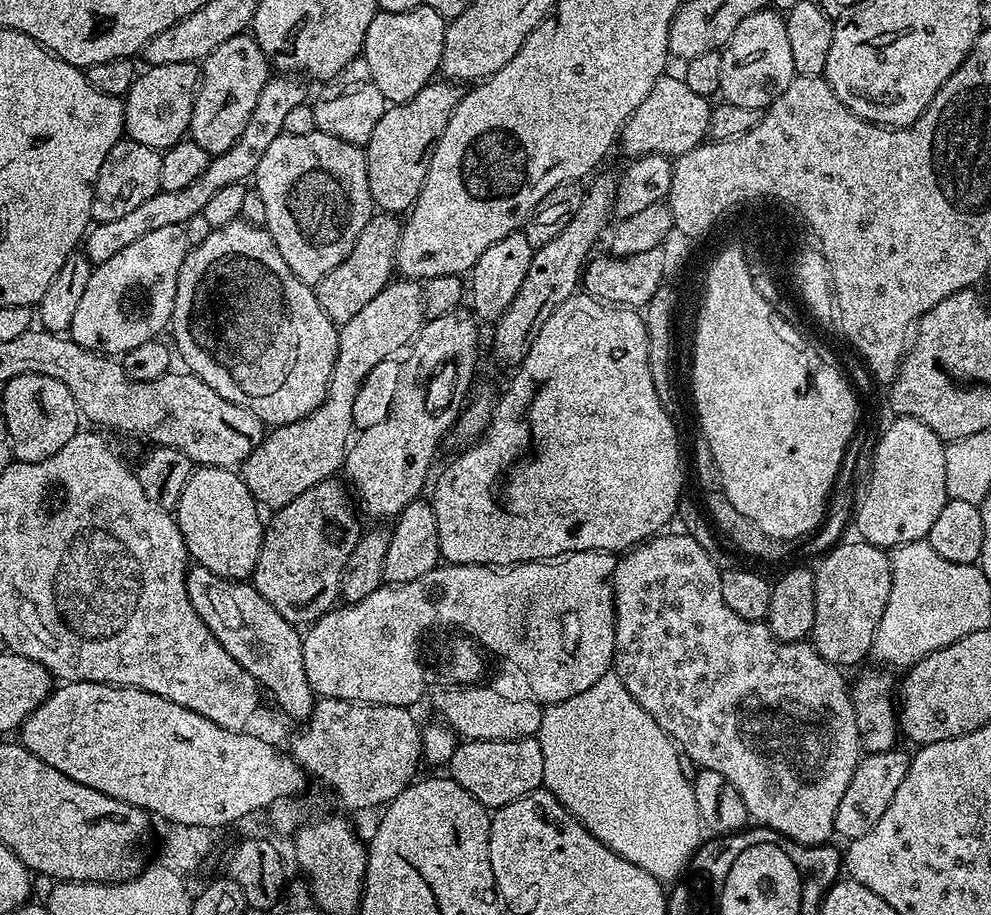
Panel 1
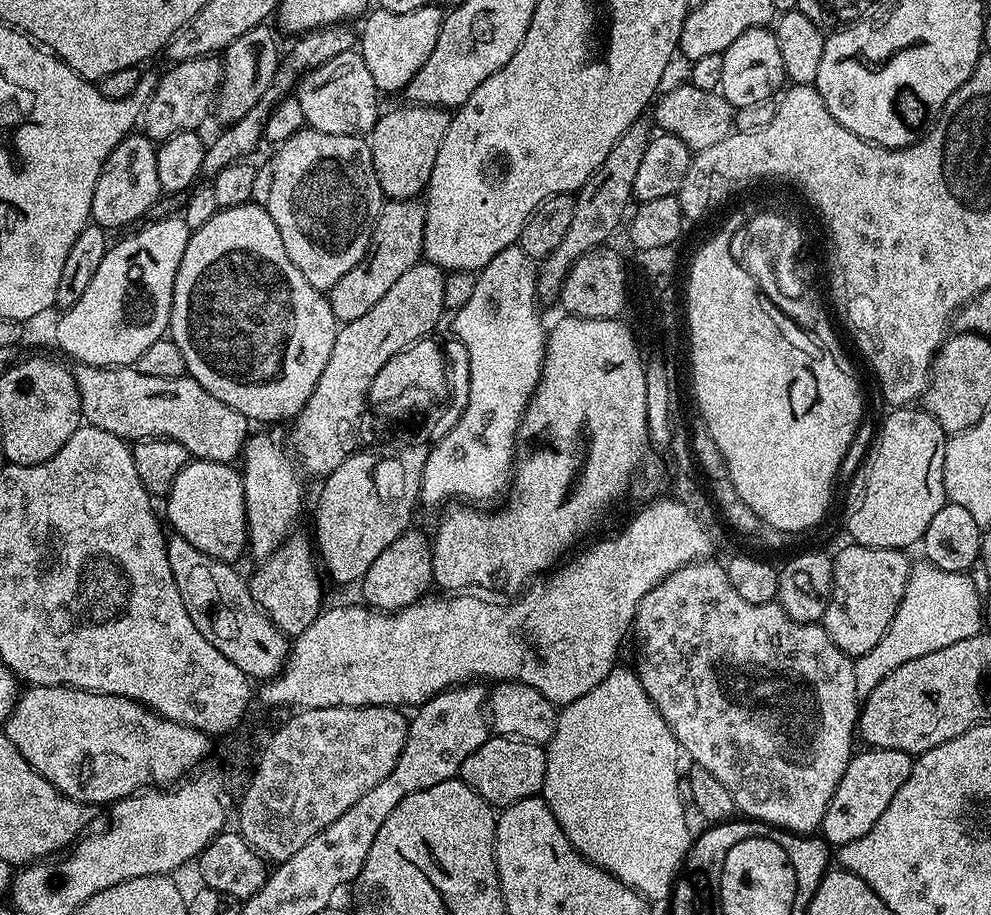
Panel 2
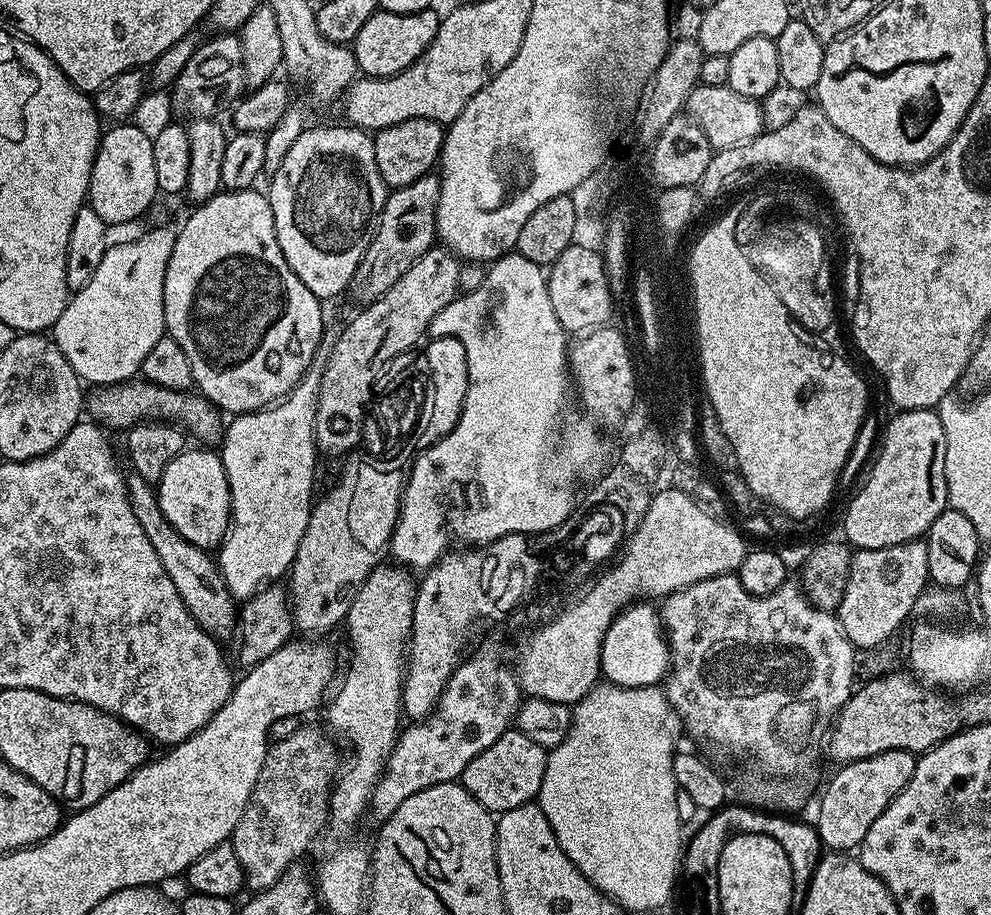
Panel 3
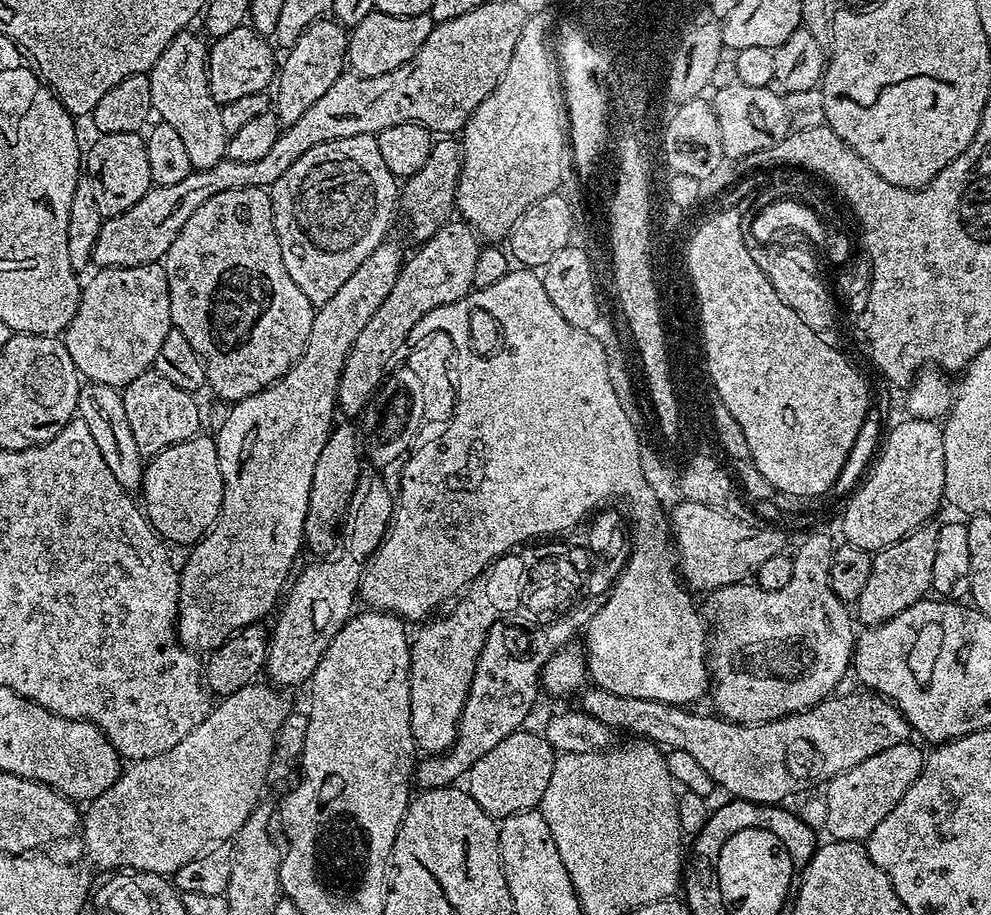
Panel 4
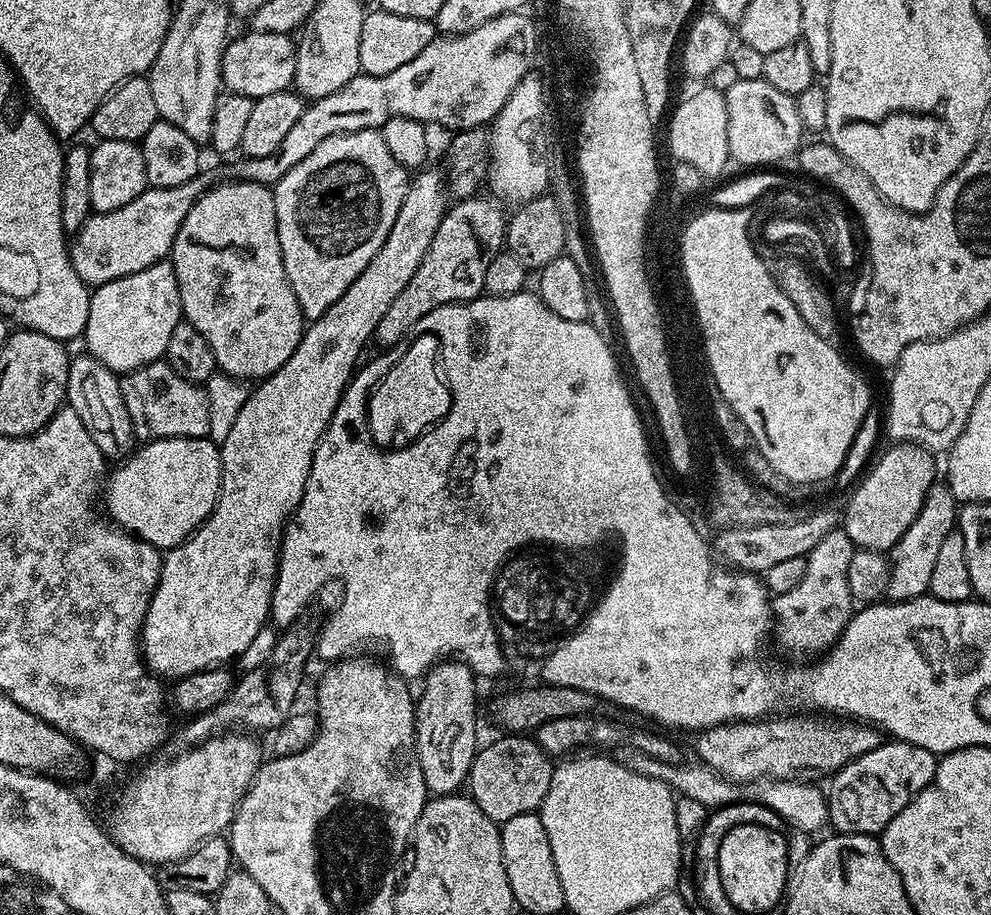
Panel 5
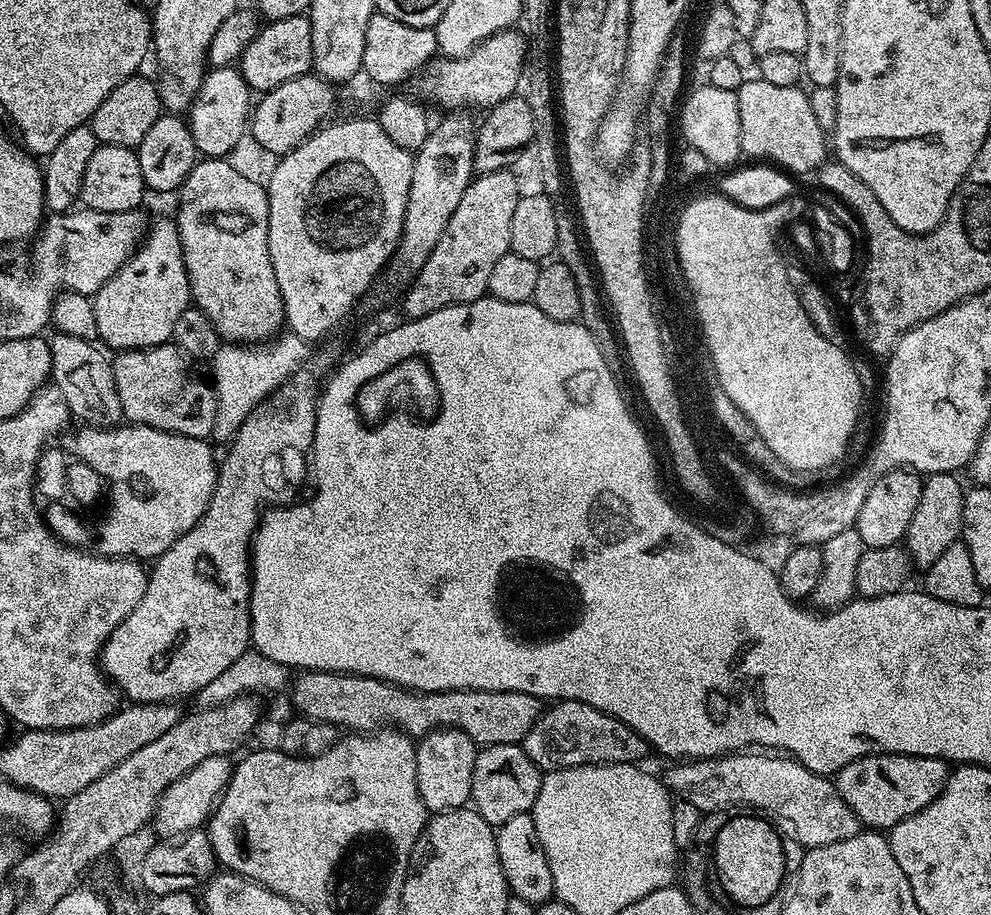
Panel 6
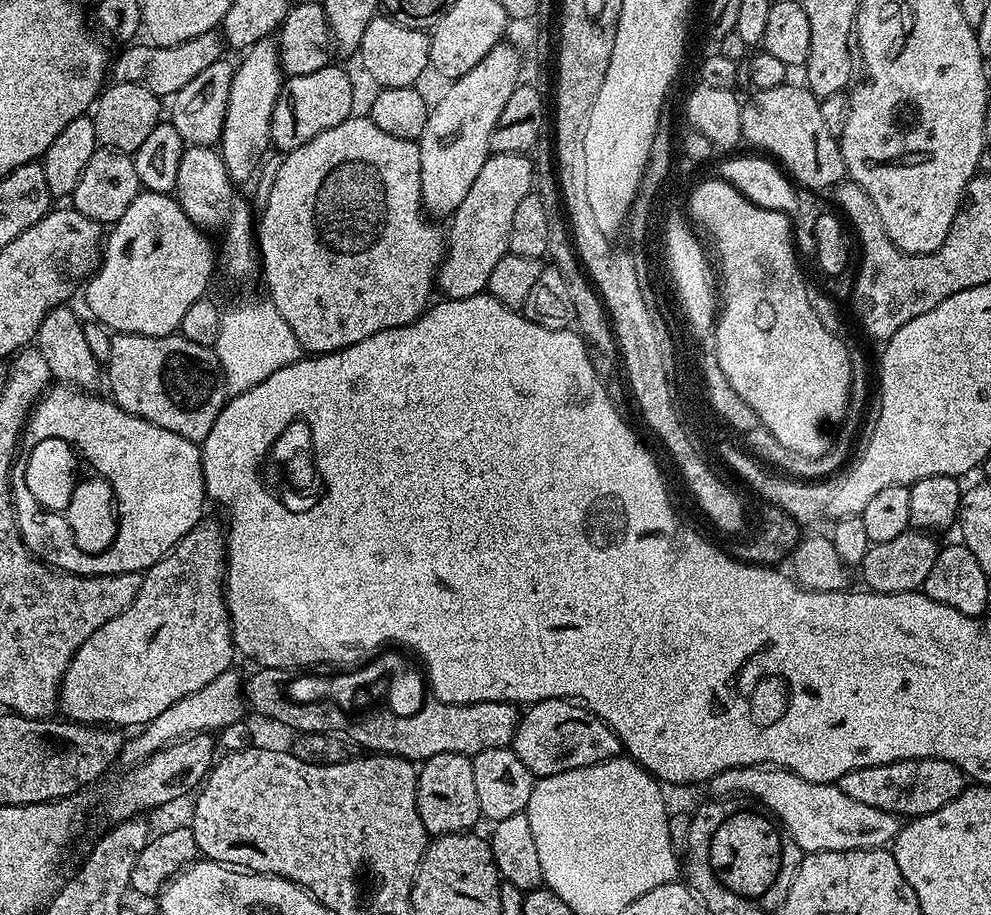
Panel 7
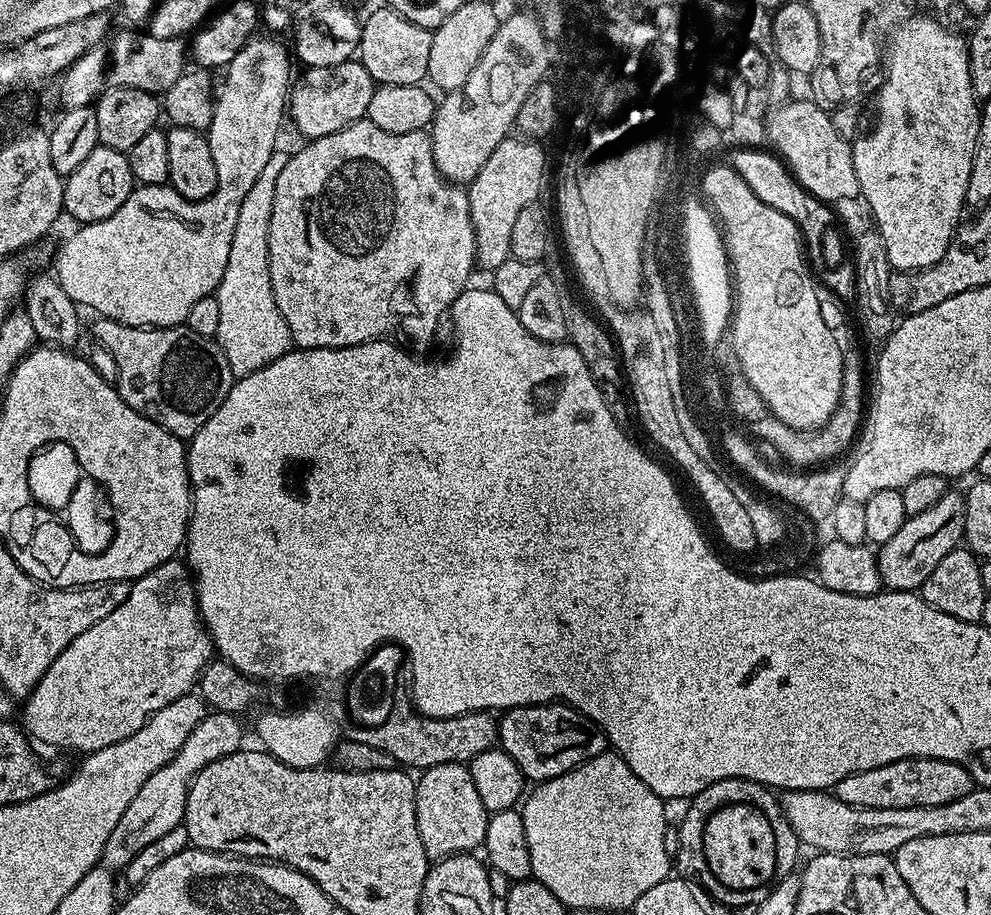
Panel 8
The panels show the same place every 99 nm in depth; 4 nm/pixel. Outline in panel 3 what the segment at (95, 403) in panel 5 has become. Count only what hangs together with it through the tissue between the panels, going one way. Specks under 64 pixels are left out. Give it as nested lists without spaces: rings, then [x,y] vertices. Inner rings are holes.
[[[135,474],[127,477],[128,497],[130,506],[134,510],[134,516],[138,518],[138,526],[146,530],[146,538],[150,538],[150,546],[158,554],[166,574],[170,574],[170,582],[178,590],[186,610],[196,620],[196,625],[213,638],[233,635],[238,624],[238,604],[230,594],[226,582],[220,576],[220,566],[215,559],[212,560],[205,549],[194,546],[162,514],[162,506],[157,489],[151,484],[147,484],[143,478]]]

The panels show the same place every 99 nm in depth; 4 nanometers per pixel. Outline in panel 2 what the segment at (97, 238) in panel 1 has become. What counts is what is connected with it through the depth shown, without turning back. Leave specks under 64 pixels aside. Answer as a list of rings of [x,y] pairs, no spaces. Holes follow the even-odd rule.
[[[345,22],[343,24],[327,24],[312,32],[305,32],[297,39],[300,41],[289,52],[287,49],[283,53],[278,70],[274,74],[274,82],[268,87],[264,97],[254,106],[254,110],[250,110],[250,114],[246,114],[246,118],[227,125],[223,129],[225,132],[213,144],[211,141],[205,147],[204,161],[202,162],[202,173],[205,177],[217,176],[219,172],[226,170],[226,166],[241,163],[245,158],[251,157],[248,155],[255,150],[256,143],[261,143],[264,135],[264,123],[268,115],[272,113],[273,106],[297,87],[300,77],[308,69],[317,68],[322,62],[330,62],[330,58],[351,52],[357,47],[358,32],[352,27],[351,23]]]

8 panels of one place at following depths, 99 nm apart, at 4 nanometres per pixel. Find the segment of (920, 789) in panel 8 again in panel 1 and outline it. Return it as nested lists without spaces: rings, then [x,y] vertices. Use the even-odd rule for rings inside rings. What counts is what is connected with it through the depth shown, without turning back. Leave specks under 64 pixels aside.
[[[897,746],[885,752],[869,752],[861,755],[858,766],[850,774],[850,786],[842,793],[842,802],[838,802],[838,810],[834,813],[834,833],[841,836],[844,842],[854,838],[862,838],[882,819],[890,802],[894,798],[898,786],[902,786],[902,778],[906,778],[906,770],[910,770],[911,755]]]

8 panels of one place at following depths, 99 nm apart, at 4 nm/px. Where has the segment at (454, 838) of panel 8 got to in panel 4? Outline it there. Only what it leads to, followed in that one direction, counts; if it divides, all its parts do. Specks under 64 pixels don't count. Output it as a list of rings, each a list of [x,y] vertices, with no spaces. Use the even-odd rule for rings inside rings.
[[[509,559],[501,560],[491,571],[481,576],[475,586],[469,584],[464,589],[455,601],[456,609],[449,616],[437,615],[421,623],[417,627],[421,628],[411,637],[410,726],[416,747],[421,753],[447,752],[455,742],[456,727],[466,706],[470,682],[480,657],[480,644],[485,641],[482,630],[492,626],[500,612],[516,604],[516,581],[516,565]]]

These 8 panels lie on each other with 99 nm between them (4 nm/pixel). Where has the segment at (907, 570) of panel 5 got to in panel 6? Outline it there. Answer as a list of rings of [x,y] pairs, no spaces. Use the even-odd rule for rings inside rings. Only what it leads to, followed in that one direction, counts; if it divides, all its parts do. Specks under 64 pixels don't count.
[[[934,472],[925,475],[922,480],[922,494],[918,498],[918,507],[914,509],[914,518],[910,518],[908,535],[906,537],[906,551],[915,567],[926,570],[934,566],[934,561],[940,557],[950,545],[961,539],[964,531],[962,522],[962,506],[964,505],[965,485],[960,485],[959,475],[950,472]]]

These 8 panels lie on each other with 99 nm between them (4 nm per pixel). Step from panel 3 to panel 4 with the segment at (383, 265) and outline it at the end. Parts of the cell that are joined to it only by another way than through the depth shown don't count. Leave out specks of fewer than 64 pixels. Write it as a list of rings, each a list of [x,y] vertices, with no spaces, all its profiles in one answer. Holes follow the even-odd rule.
[[[437,139],[430,150],[430,158],[426,158],[426,166],[422,166],[418,174],[407,177],[403,183],[398,194],[398,210],[401,217],[410,220],[410,230],[416,242],[429,240],[431,236],[438,234],[438,230],[442,230],[442,226],[446,226],[449,220],[453,219],[463,161],[462,144],[459,139]]]

